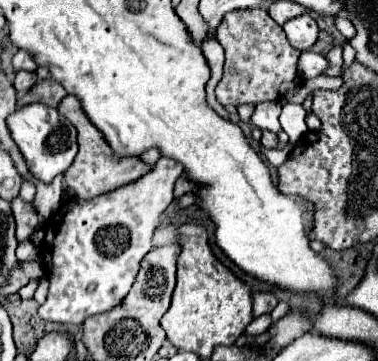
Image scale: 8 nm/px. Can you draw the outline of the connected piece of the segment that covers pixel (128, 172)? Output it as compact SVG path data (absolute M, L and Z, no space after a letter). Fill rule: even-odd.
M64 96L60 106L58 106L58 112L62 116L66 116L74 124L74 128L78 130L78 154L76 154L72 166L64 174L66 186L72 188L78 198L94 198L98 194L106 194L106 192L110 192L110 190L126 184L126 182L132 182L134 178L140 178L142 174L146 174L146 170L150 170L150 166L146 166L140 158L118 158L118 156L114 156L114 152L110 150L110 146L106 144L102 134L86 118L84 110L80 108L78 98Z

